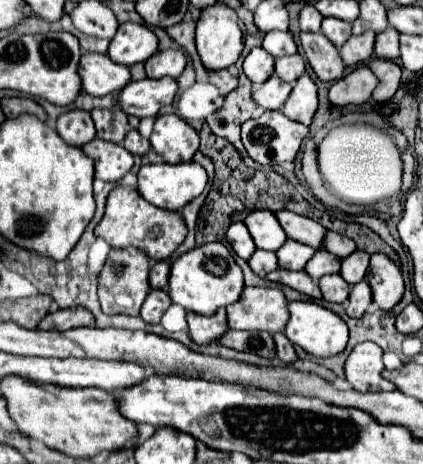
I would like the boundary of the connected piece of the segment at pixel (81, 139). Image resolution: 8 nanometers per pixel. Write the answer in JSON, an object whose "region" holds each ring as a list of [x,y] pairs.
{"region":[[[73,109],[57,119],[57,133],[75,147],[83,147],[87,141],[95,137],[95,125],[89,111]]]}

